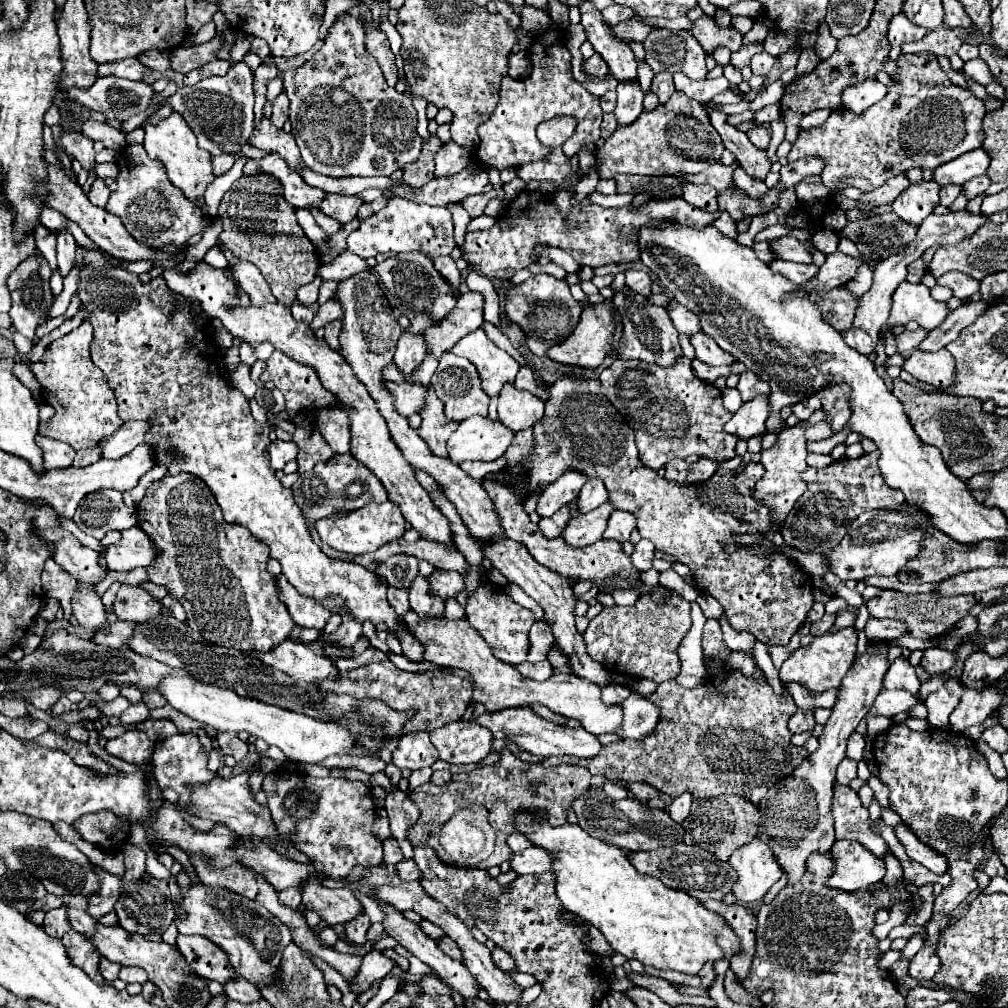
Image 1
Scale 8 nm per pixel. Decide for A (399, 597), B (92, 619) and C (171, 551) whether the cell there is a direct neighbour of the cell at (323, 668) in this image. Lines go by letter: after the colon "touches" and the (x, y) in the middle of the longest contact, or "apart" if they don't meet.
A: apart
B: apart
C: touches (266, 650)

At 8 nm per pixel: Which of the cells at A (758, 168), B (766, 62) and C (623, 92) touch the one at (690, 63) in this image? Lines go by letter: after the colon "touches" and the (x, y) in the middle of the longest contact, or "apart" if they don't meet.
A: apart
B: apart
C: apart

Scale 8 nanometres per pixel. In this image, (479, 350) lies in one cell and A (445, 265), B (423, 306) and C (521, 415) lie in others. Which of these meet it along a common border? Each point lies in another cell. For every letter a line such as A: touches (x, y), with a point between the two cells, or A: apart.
A: apart
B: apart
C: touches (505, 385)

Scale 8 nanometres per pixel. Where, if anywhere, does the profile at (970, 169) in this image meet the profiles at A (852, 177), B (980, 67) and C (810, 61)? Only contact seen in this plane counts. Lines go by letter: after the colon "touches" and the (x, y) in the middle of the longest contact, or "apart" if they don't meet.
A: touches (957, 157)
B: apart
C: apart

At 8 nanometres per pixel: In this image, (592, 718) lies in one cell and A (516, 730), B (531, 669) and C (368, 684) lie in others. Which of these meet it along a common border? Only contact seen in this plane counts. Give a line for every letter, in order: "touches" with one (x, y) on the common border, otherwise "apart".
A: touches (507, 708)
B: touches (532, 678)
C: touches (472, 688)

